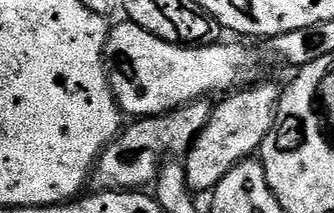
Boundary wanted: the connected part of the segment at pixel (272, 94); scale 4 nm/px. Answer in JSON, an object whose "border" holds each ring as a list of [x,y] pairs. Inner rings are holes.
{"border":[[[257,83],[225,95],[219,105],[213,107],[206,126],[192,143],[183,161],[188,175],[188,187],[193,193],[211,193],[216,184],[233,166],[255,157],[264,144],[266,134],[272,128],[274,109],[282,95],[281,89],[272,84]]]}

